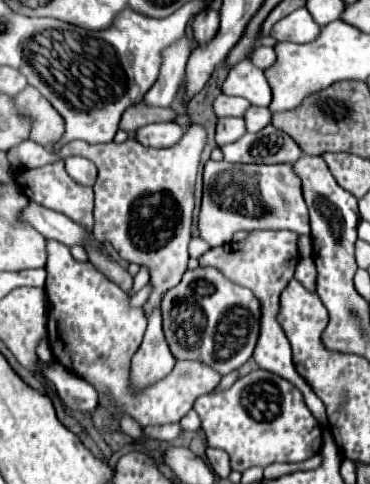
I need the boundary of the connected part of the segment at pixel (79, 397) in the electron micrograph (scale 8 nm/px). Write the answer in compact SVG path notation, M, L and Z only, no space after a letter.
M53 360L51 364L47 364L47 370L43 374L55 384L57 394L67 408L77 412L93 412L97 408L95 388L75 374L69 374L59 362Z

